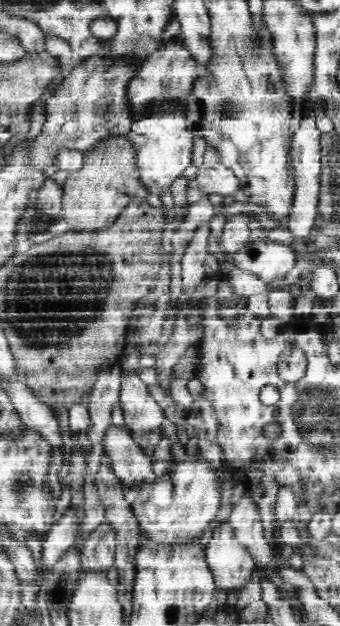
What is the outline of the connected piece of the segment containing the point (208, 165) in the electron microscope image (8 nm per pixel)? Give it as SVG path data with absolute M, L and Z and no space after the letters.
M209 147L203 155L202 164L197 167L196 182L205 195L217 193L233 196L239 189L239 179L220 163L218 154Z

